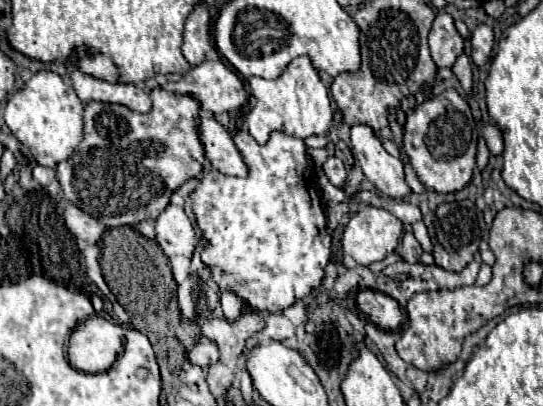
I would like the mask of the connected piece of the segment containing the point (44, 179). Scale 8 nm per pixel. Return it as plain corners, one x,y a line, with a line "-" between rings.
35,166
35,168
33,168
33,178
35,178
35,180
41,184
41,187
48,194
48,187
51,182
56,180
56,174
55,171
49,167

